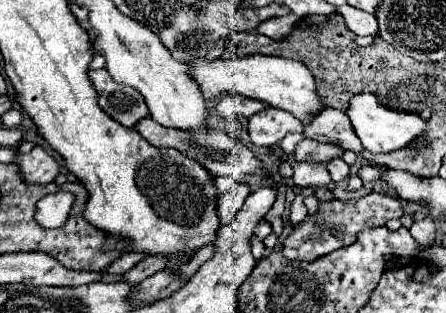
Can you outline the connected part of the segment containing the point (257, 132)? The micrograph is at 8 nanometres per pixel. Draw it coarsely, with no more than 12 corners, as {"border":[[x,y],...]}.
{"border":[[266,108],[248,120],[256,146],[276,146],[302,124],[286,110]]}

